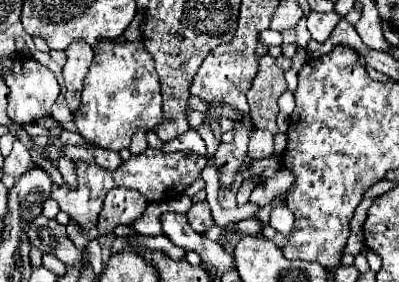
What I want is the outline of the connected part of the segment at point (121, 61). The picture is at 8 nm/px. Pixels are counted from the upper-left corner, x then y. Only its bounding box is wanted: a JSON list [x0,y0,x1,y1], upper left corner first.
[74,43,162,149]

